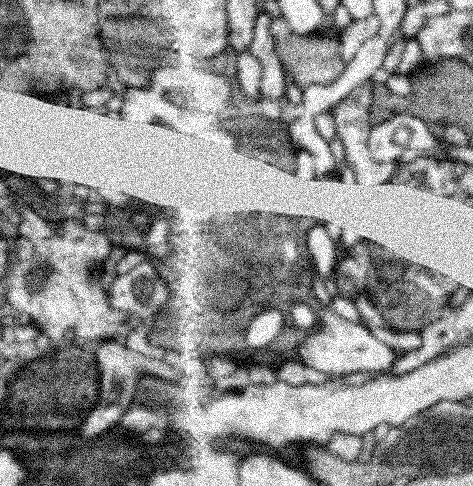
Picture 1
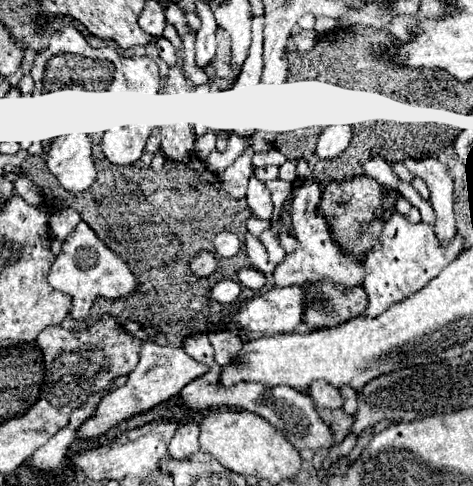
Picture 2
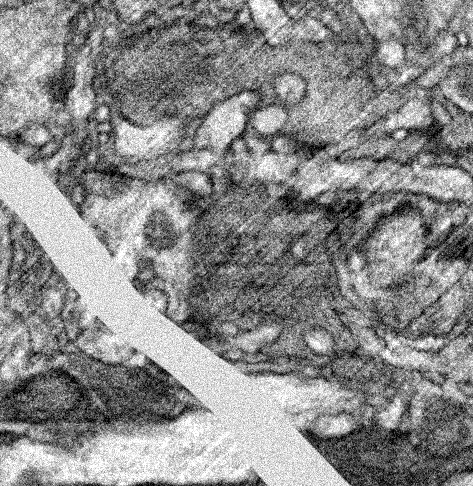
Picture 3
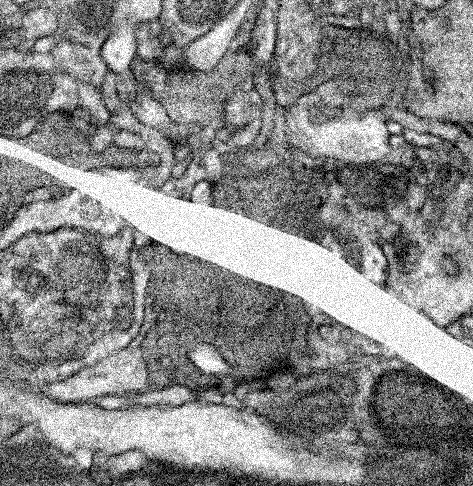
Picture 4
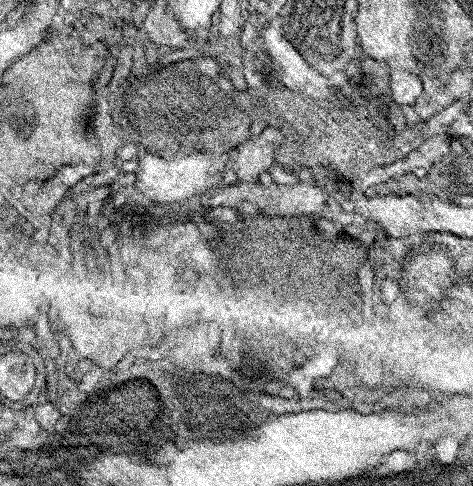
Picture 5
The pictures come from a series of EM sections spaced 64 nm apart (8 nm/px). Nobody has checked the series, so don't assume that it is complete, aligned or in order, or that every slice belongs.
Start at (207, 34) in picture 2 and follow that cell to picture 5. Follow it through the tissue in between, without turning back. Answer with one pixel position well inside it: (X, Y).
(298, 76)

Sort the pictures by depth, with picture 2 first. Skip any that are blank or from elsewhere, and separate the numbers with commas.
2, 1, 4, 5, 3

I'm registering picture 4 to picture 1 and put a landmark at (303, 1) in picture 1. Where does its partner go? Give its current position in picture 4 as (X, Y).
(205, 41)

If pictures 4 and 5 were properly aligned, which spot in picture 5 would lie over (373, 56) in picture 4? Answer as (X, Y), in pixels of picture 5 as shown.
(145, 92)

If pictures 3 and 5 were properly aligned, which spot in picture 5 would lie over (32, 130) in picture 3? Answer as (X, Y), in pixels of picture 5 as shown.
(60, 172)

